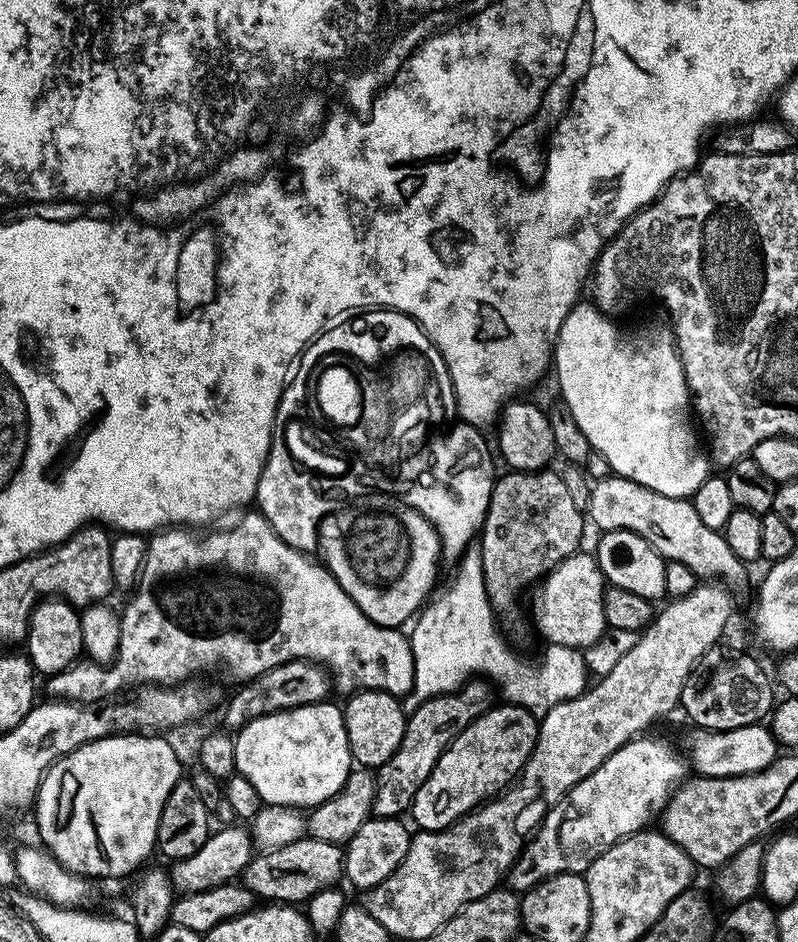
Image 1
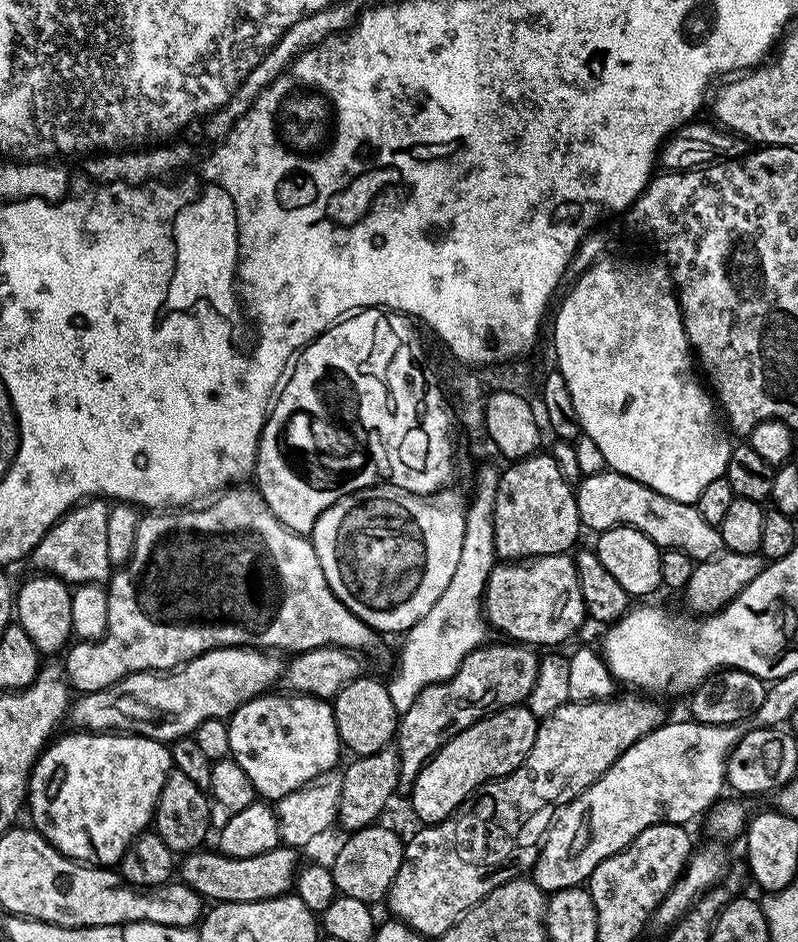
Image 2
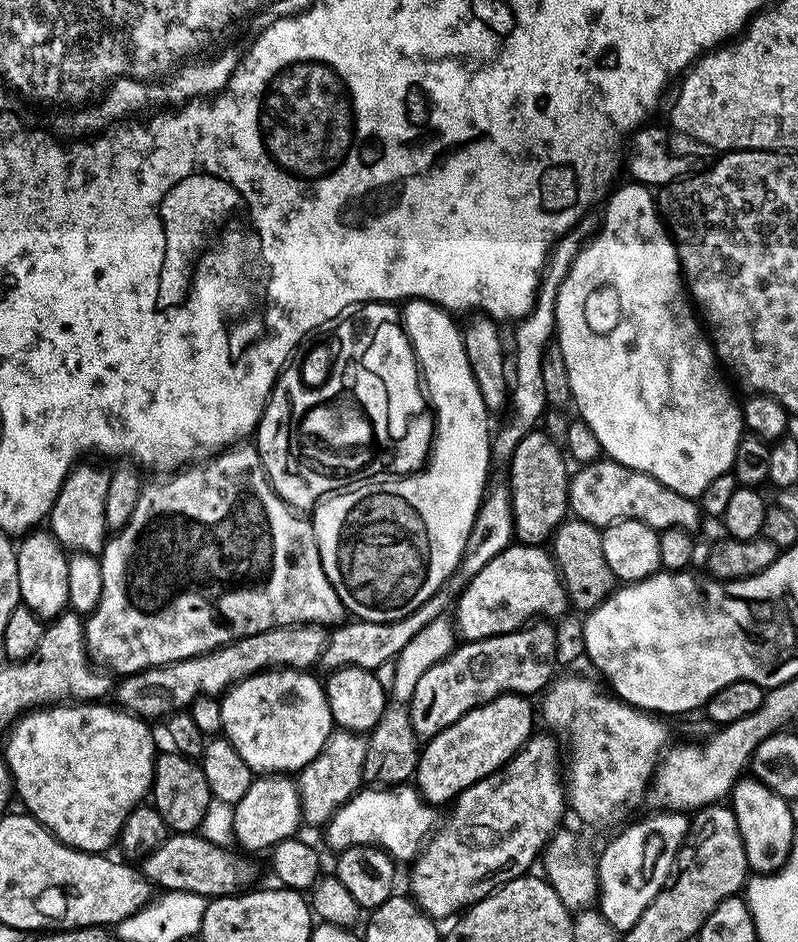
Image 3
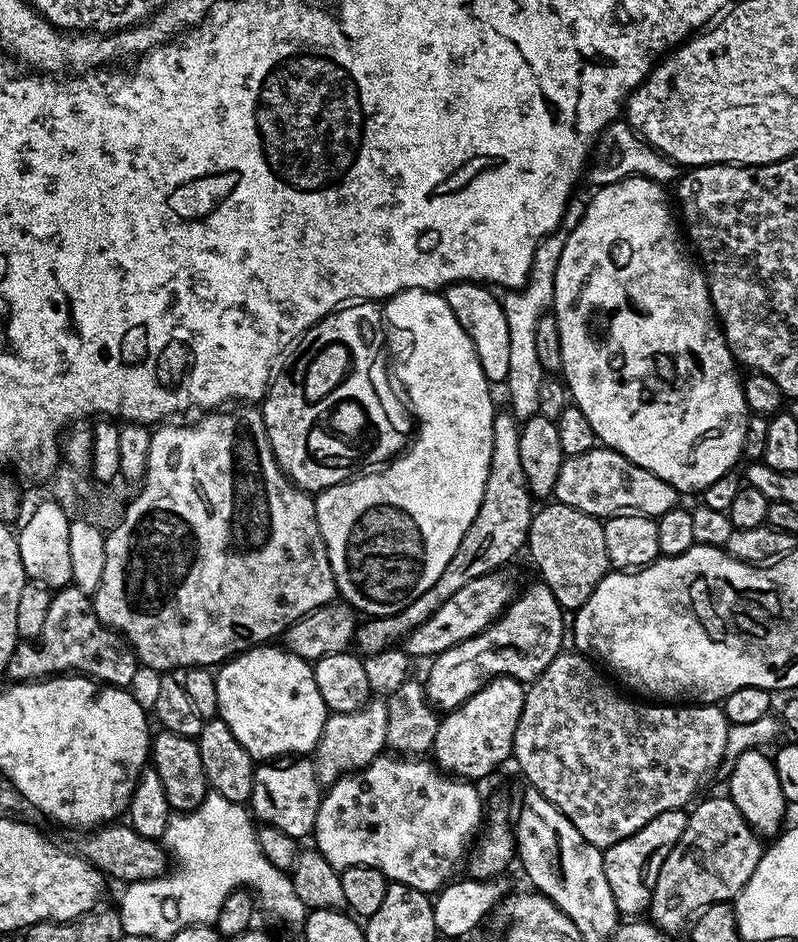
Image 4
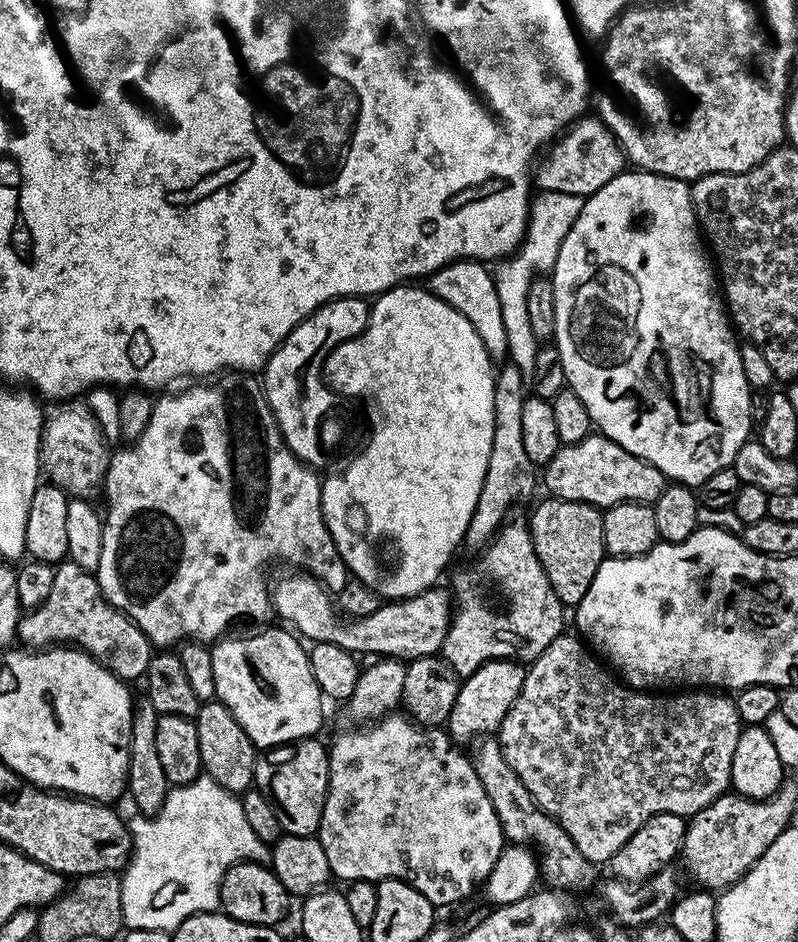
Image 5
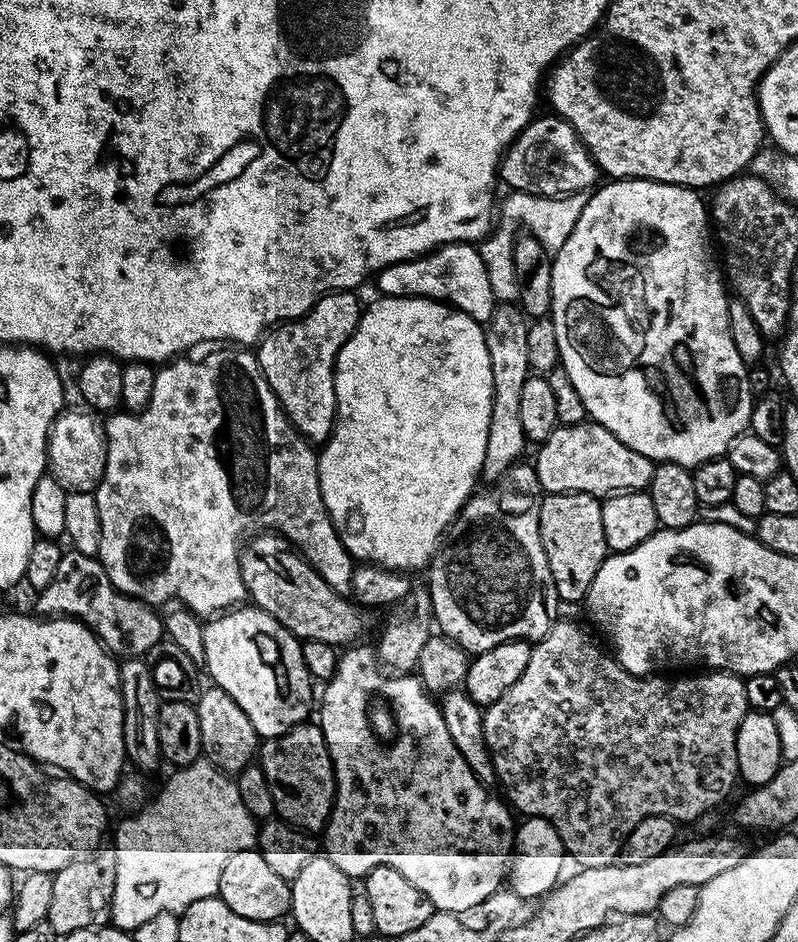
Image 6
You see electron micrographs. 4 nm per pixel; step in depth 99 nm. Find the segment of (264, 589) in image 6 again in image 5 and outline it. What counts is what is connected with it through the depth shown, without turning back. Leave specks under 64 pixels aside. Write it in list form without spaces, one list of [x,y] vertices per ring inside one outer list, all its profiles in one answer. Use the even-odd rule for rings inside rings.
[[[288,570],[285,576],[277,578],[276,585],[271,585],[270,604],[275,615],[277,612],[285,620],[285,625],[293,624],[288,626],[305,641],[342,646],[342,650],[353,654],[364,652],[407,662],[437,655],[444,647],[448,627],[452,625],[454,600],[447,587],[440,587],[427,588],[416,596],[407,596],[405,600],[381,603],[374,614],[345,618],[334,607],[328,589],[315,576],[304,570]]]

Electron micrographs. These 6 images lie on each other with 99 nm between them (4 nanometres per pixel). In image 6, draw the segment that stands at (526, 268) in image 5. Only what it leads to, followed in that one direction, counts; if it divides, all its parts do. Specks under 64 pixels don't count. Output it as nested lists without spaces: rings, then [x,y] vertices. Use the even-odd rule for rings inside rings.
[[[512,192],[509,197],[504,209],[501,212],[499,209],[498,219],[492,231],[478,244],[482,262],[486,262],[486,278],[490,278],[490,290],[494,290],[496,299],[500,302],[512,302],[517,299],[516,275],[512,261],[512,227],[515,226],[516,220],[528,227],[525,229],[536,236],[538,242],[542,242],[548,253],[554,254],[562,250],[562,242],[570,238],[570,230],[574,230],[578,218],[582,218],[582,210],[588,201],[588,196],[583,192],[574,192],[570,196],[535,196],[529,192]]]

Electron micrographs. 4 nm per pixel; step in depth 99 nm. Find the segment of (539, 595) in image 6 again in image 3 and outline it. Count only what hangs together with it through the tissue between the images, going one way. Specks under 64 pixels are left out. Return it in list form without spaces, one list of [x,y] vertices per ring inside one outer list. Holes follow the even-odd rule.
[[[536,622],[519,628],[517,632],[485,640],[470,640],[453,648],[448,657],[430,666],[430,670],[418,678],[412,699],[407,701],[416,737],[424,742],[433,740],[442,734],[442,730],[454,726],[458,718],[499,696],[515,694],[531,697],[532,692],[543,693],[551,685],[558,668],[555,632],[551,623]]]

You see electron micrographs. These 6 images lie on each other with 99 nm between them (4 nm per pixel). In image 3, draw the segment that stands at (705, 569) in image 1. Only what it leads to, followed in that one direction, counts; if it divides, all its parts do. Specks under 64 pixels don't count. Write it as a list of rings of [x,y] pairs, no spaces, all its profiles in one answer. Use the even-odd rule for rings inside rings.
[[[599,458],[592,463],[585,464],[579,471],[581,472],[577,476],[575,473],[571,477],[568,486],[568,506],[575,519],[585,520],[597,526],[607,526],[619,520],[637,520],[657,530],[685,528],[690,533],[695,533],[700,520],[702,521],[700,505],[693,497],[678,494],[670,490],[670,486],[662,486],[662,482],[658,482],[650,474],[642,474],[638,470],[627,468],[607,458]]]

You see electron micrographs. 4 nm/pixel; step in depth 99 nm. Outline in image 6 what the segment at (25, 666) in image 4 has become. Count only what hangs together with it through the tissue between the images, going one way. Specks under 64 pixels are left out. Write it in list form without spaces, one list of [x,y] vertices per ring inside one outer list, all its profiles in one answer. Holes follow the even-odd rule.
[[[75,550],[65,551],[62,562],[54,570],[54,578],[50,586],[39,589],[35,593],[35,611],[44,618],[71,618],[80,620],[100,640],[101,644],[116,658],[144,658],[147,657],[150,646],[158,646],[160,640],[165,639],[164,621],[161,613],[151,604],[143,604],[133,596],[119,592],[110,582],[104,565],[96,556],[87,556]]]

